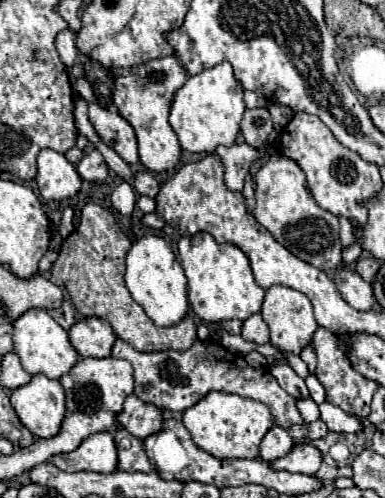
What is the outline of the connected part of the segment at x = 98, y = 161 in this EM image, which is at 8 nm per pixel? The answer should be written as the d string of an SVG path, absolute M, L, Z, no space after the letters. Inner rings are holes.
M91 150L83 156L83 160L77 164L77 172L83 180L89 180L89 182L101 182L107 178L109 174L109 168L105 164L105 158L101 156L99 150Z

